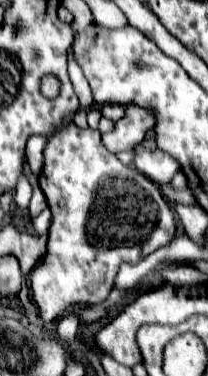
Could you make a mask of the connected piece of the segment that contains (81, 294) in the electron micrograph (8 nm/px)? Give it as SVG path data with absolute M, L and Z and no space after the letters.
M65 123L49 137L45 149L45 167L39 175L39 185L53 213L47 241L47 257L31 273L33 301L45 323L51 323L71 303L103 303L113 285L121 263L139 263L149 253L167 245L175 237L175 217L171 209L163 211L163 191L135 167L123 165L113 153L103 147L97 129L79 129L75 123Z

